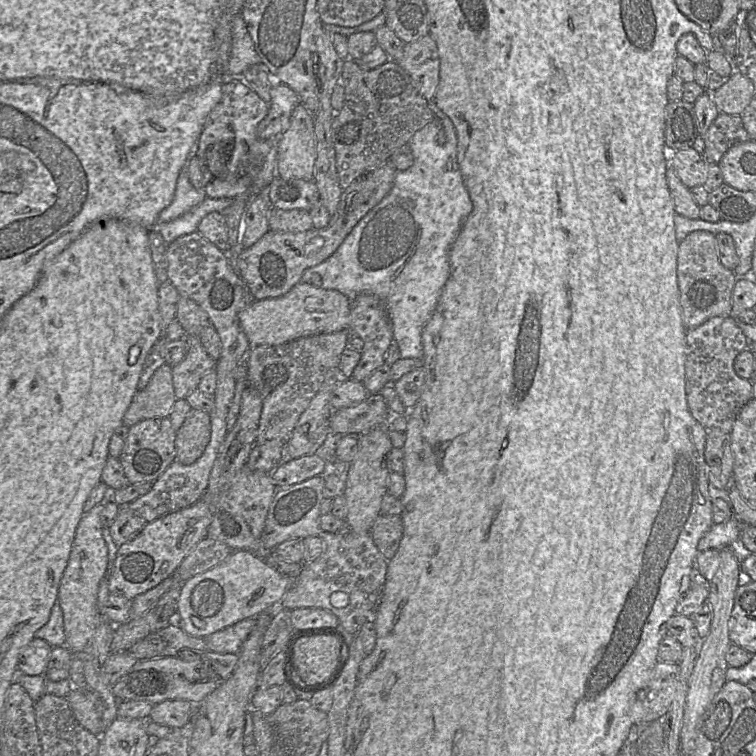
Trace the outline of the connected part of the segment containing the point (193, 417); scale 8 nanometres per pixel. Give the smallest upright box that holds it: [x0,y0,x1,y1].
[175,409,210,465]

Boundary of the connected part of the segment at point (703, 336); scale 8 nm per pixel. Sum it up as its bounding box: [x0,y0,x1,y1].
[685,316,753,433]

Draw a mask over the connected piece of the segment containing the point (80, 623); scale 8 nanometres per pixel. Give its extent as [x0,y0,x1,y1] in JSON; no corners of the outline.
[57,504,108,653]

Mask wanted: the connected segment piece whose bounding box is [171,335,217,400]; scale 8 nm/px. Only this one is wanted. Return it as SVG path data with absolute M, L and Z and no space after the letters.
M187 335L188 351L184 359L177 365L171 367L174 394L177 399L185 399L198 388L199 381L207 373L215 369L217 361L213 360L204 350L198 337Z

